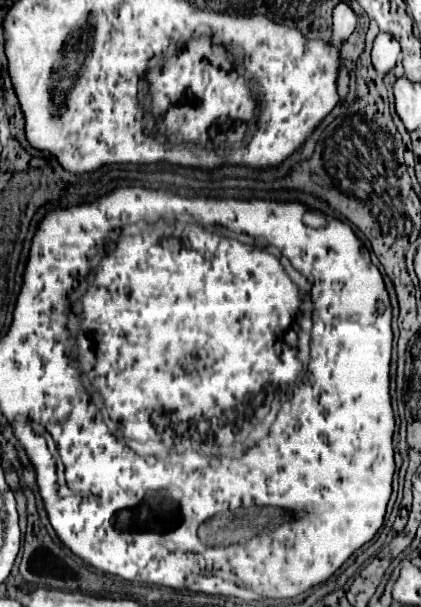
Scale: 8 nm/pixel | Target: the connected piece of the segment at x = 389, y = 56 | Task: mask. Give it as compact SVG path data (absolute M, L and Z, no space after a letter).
M380 32L372 48L372 66L376 68L376 72L380 72L382 76L388 74L396 66L398 56L400 56L400 44L392 36Z

